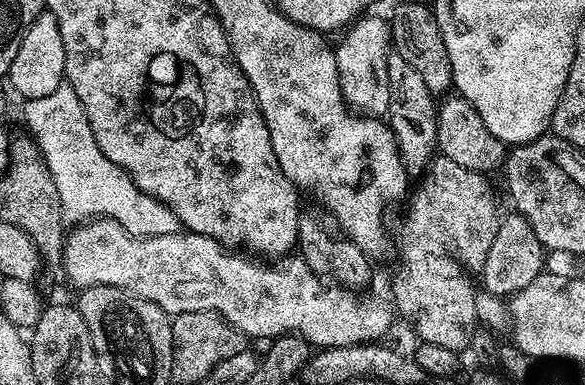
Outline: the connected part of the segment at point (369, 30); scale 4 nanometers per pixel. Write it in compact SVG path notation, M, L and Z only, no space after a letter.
M365 17L355 20L343 34L345 37L341 39L340 45L335 46L336 66L340 91L348 109L368 119L380 119L387 114L390 98L387 79L390 25L385 18L383 21L380 17Z

